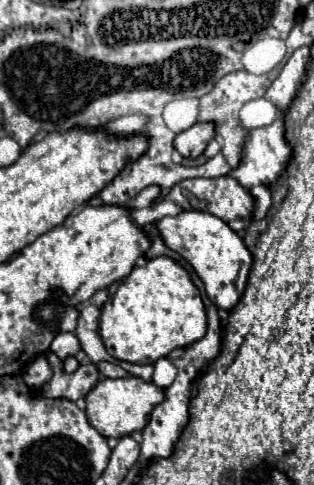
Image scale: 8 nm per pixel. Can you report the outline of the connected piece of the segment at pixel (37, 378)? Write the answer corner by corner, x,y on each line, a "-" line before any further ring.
36,357
36,361
32,361
24,373
24,381
34,389
40,389
44,383
50,381
50,377
52,377
52,371
46,357

